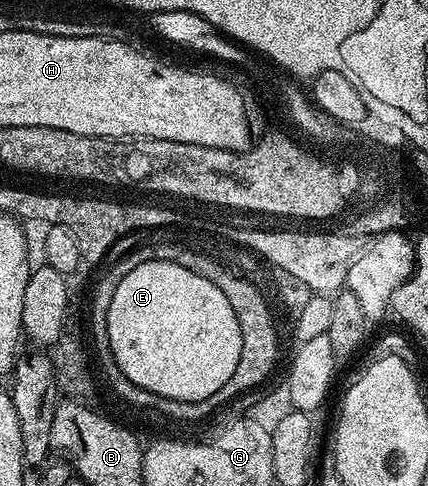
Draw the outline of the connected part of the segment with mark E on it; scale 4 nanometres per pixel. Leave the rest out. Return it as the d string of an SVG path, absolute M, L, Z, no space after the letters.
M170 258L143 260L140 264L132 263L130 267L129 274L125 274L125 278L122 278L113 293L107 316L108 342L121 374L137 387L151 391L154 397L164 395L165 398L177 398L182 402L197 402L216 393L232 377L241 358L241 326L237 326L237 318L233 314L233 306L229 306L229 298L225 298L223 291L213 282L209 282L209 278L197 274L192 268L175 264Z

